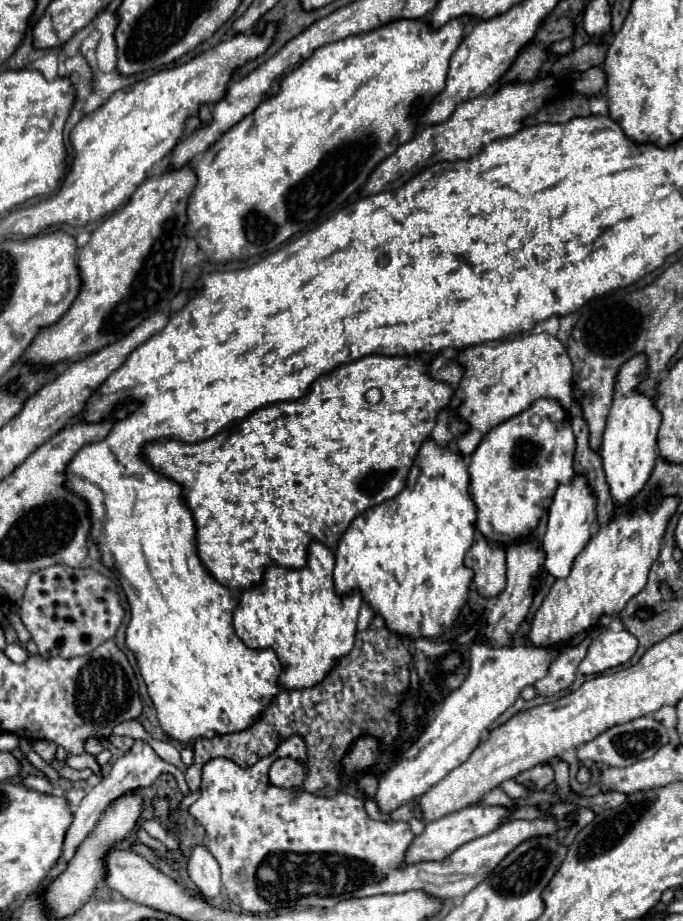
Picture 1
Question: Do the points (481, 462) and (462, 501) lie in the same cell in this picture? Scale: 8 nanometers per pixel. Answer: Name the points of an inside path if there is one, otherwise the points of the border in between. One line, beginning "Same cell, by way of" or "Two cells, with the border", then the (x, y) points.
Two cells, with the border (467, 459), (468, 473), (470, 474), (470, 495), (472, 496), (472, 499), (474, 500), (477, 509), (476, 529), (478, 535)

